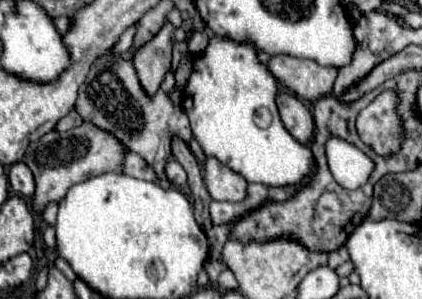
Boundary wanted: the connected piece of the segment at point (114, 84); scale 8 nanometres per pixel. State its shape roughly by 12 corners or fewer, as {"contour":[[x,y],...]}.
{"contour":[[109,48],[93,62],[75,110],[163,168],[183,108],[143,92],[129,60]]}

